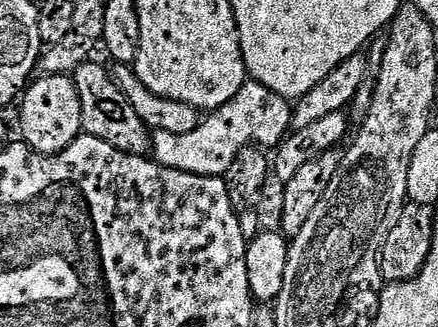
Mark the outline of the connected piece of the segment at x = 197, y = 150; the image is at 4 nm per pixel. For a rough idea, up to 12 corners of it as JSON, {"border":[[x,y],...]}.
{"border":[[247,81],[188,133],[153,132],[165,167],[222,177],[251,141],[277,144],[292,107]]}

